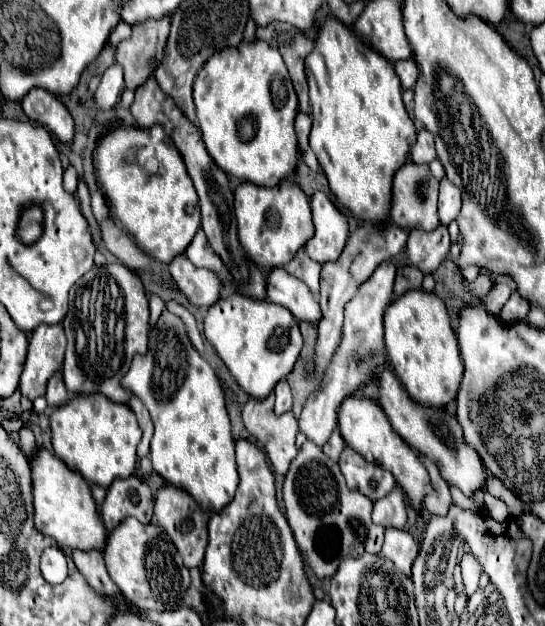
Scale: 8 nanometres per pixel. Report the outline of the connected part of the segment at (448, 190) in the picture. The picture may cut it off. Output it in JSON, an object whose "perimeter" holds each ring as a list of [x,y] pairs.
{"perimeter":[[[443,178],[441,180],[441,192],[439,192],[439,220],[441,224],[449,224],[457,218],[461,208],[461,196],[457,194],[457,188]]]}

